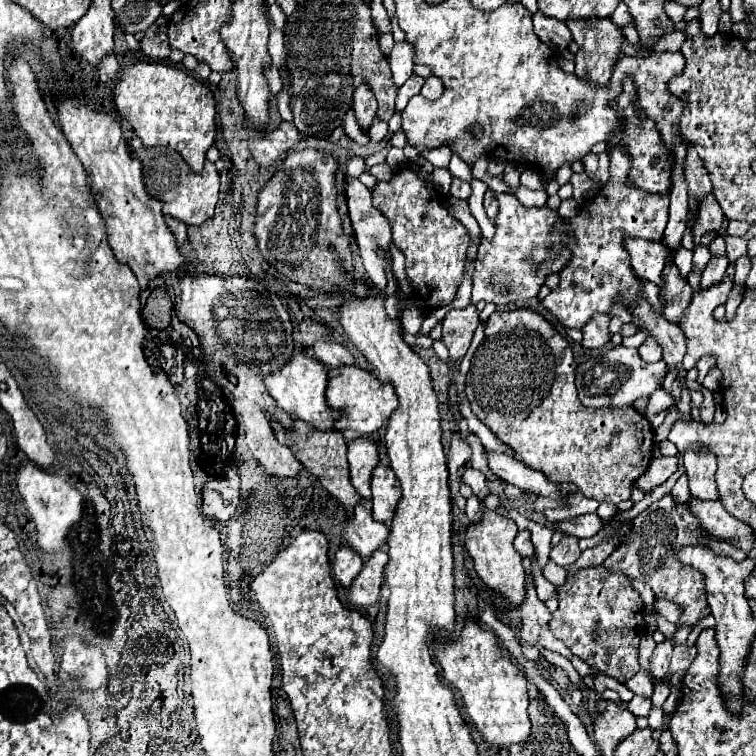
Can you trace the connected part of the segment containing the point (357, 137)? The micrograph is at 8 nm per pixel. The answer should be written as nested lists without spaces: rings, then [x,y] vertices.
[[[350,108],[344,117],[344,131],[350,139],[361,145],[366,145],[369,142],[369,137],[364,137],[365,134],[358,125],[353,108]]]

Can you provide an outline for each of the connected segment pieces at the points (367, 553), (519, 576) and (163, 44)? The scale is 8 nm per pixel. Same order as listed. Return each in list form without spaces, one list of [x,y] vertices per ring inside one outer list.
[[[363,505],[355,507],[355,519],[351,519],[345,527],[345,539],[349,545],[363,557],[369,559],[389,537],[389,527],[385,523],[377,523],[369,509]]]
[[[481,505],[481,519],[477,523],[469,523],[465,529],[465,547],[475,561],[477,575],[485,581],[487,587],[501,591],[511,601],[511,605],[519,605],[525,599],[525,569],[521,563],[521,555],[513,547],[515,535],[515,523],[507,517],[497,515],[485,505]]]
[[[159,17],[147,31],[145,37],[141,41],[141,49],[145,55],[149,55],[151,59],[157,61],[165,61],[169,59],[171,47],[169,47],[169,39],[167,39],[167,17]]]

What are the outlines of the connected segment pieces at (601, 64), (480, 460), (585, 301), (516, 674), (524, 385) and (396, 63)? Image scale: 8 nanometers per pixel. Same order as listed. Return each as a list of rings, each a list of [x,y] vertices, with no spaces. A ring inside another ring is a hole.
[[[609,17],[605,19],[587,19],[587,21],[567,21],[567,27],[573,35],[573,41],[579,45],[579,51],[575,55],[575,75],[581,75],[585,79],[593,79],[595,83],[607,83],[613,65],[621,55],[621,47],[625,43],[623,27],[615,25]]]
[[[463,429],[463,433],[467,435],[467,443],[471,445],[471,451],[473,451],[473,455],[471,455],[471,465],[473,465],[475,469],[481,469],[489,481],[493,481],[493,483],[503,483],[503,481],[489,469],[489,465],[487,465],[487,453],[485,453],[485,447],[481,445],[479,437],[473,435],[473,433],[467,431],[467,429]]]
[[[615,145],[609,151],[609,157],[609,181],[601,185],[593,199],[587,199],[579,207],[579,213],[573,219],[559,219],[551,229],[553,235],[561,235],[563,245],[569,247],[573,257],[559,273],[559,287],[543,299],[543,305],[569,329],[581,329],[597,313],[611,315],[613,301],[619,301],[623,309],[629,309],[639,301],[643,295],[643,279],[635,275],[631,267],[625,241],[629,237],[661,241],[669,217],[671,191],[649,193],[635,187],[635,183],[629,183],[633,159],[623,145]],[[565,225],[569,227],[567,231],[563,229]]]
[[[465,621],[465,627],[457,641],[449,645],[437,645],[437,663],[443,669],[443,679],[461,695],[461,703],[471,723],[481,733],[483,741],[495,749],[507,749],[509,745],[523,745],[531,735],[529,721],[529,691],[525,675],[511,663],[509,653],[499,645],[493,631],[483,631],[475,621]]]
[[[531,307],[513,309],[513,311],[493,311],[491,317],[487,319],[485,339],[483,339],[483,343],[479,345],[479,349],[475,351],[475,355],[473,355],[473,359],[471,359],[471,369],[469,369],[467,381],[465,381],[465,393],[467,393],[467,399],[469,399],[469,403],[471,403],[473,413],[475,413],[503,443],[507,443],[509,447],[513,447],[515,453],[517,453],[517,457],[519,457],[527,467],[537,469],[537,471],[543,471],[551,481],[577,485],[577,489],[581,489],[585,497],[591,497],[591,499],[597,499],[597,501],[615,499],[615,501],[609,501],[609,503],[615,503],[615,505],[617,505],[617,503],[627,501],[627,499],[631,497],[631,483],[633,483],[635,479],[639,479],[641,473],[645,473],[645,469],[647,469],[647,465],[649,465],[649,461],[651,461],[651,457],[653,457],[655,435],[653,435],[653,429],[651,429],[649,419],[631,406],[594,409],[581,405],[581,401],[579,401],[579,397],[577,397],[577,387],[575,387],[575,369],[577,369],[577,363],[575,363],[575,359],[573,359],[573,351],[571,351],[567,339],[563,339],[563,337],[559,335],[559,331],[555,329],[555,325],[549,323],[541,313],[537,313],[537,311],[531,309]]]
[[[409,41],[403,43],[395,43],[393,51],[389,53],[389,65],[393,71],[393,81],[397,81],[397,85],[403,85],[411,75],[413,75],[413,63],[415,59],[415,47]]]

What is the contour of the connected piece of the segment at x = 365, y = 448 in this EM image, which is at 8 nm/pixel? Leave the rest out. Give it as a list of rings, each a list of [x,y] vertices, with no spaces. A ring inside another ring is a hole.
[[[367,437],[349,441],[351,483],[363,499],[371,499],[371,473],[379,465],[379,447]]]

